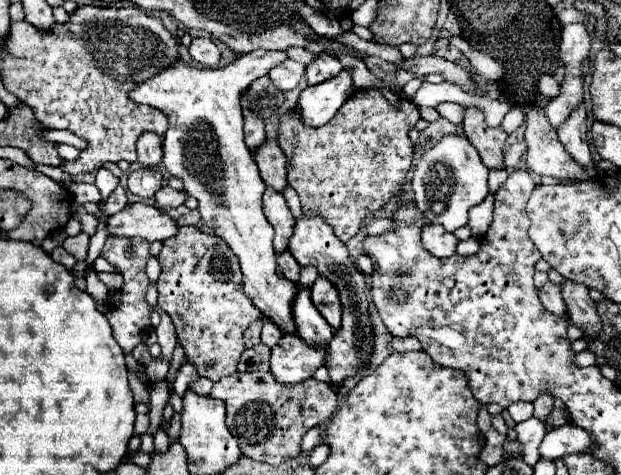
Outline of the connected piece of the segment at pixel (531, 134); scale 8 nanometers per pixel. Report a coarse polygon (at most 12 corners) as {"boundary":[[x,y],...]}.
{"boundary":[[542,107],[526,113],[526,165],[536,175],[592,179],[562,147]]}

